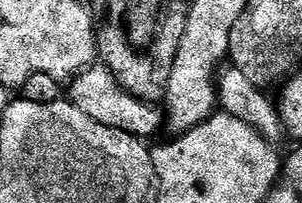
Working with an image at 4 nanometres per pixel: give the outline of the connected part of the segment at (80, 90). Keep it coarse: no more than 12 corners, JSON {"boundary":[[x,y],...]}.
{"boundary":[[101,62],[69,81],[92,122],[151,138],[163,109],[125,92]]}

